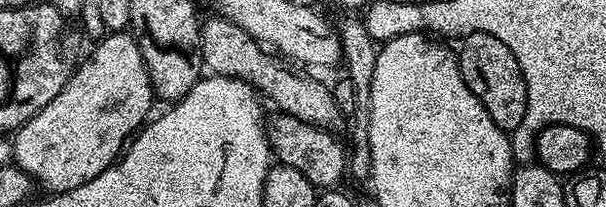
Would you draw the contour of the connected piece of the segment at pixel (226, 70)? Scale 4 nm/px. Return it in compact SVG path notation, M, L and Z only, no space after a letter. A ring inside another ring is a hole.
M214 16L202 23L203 64L212 75L221 78L240 78L250 82L260 95L268 94L279 105L284 114L297 120L305 120L323 129L335 128L341 121L332 89L315 78L306 78L303 74L294 74L290 65L284 64L274 53L268 52L255 39L250 38L237 24L225 17ZM275 58L276 59L275 59ZM279 62L280 63L279 63ZM287 65L287 66L282 66Z

